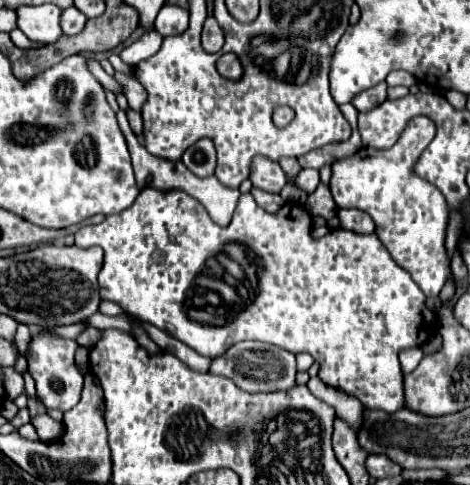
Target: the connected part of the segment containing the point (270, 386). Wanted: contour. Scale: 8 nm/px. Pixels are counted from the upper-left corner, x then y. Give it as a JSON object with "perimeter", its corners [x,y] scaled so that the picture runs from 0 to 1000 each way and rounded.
{"perimeter":[[[513,703],[479,724],[479,732],[462,736],[462,753],[449,753],[449,761],[462,761],[462,773],[474,773],[491,781],[509,802],[530,810],[568,810],[568,806],[611,806],[628,794],[628,732],[551,703]]]}

